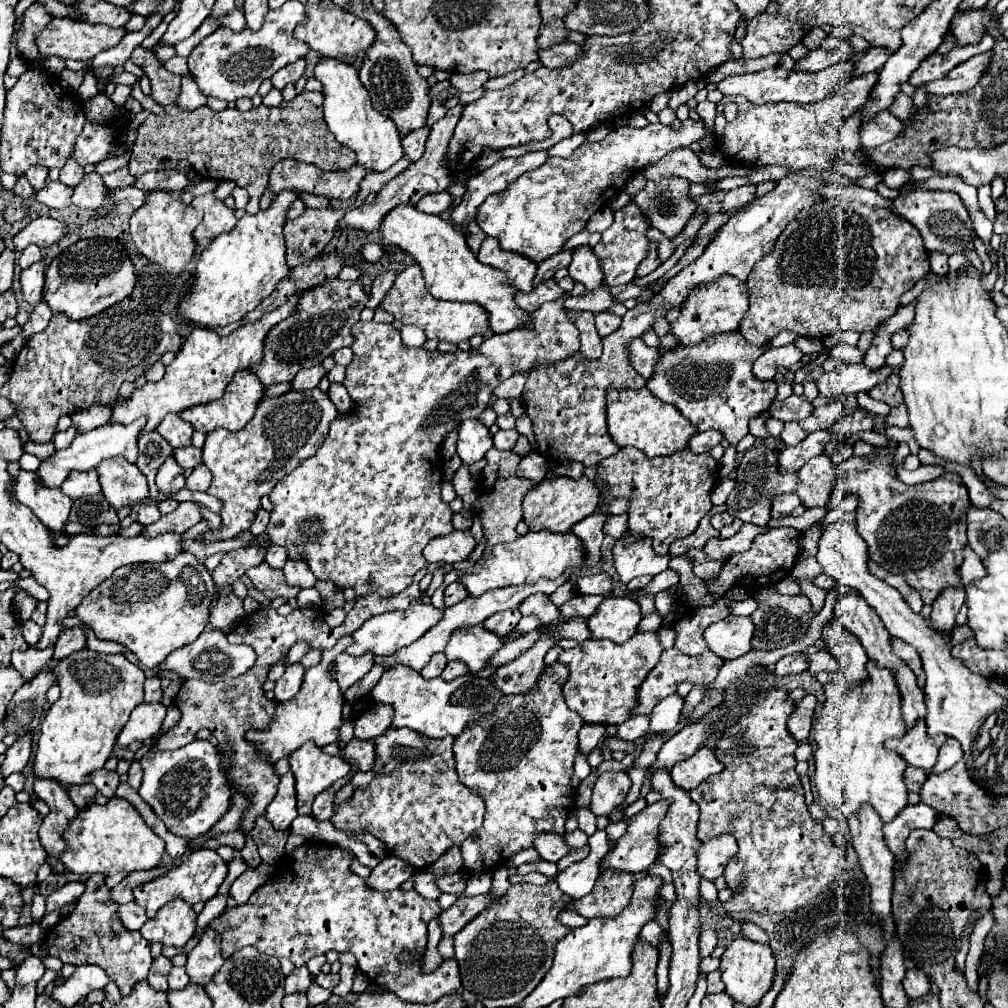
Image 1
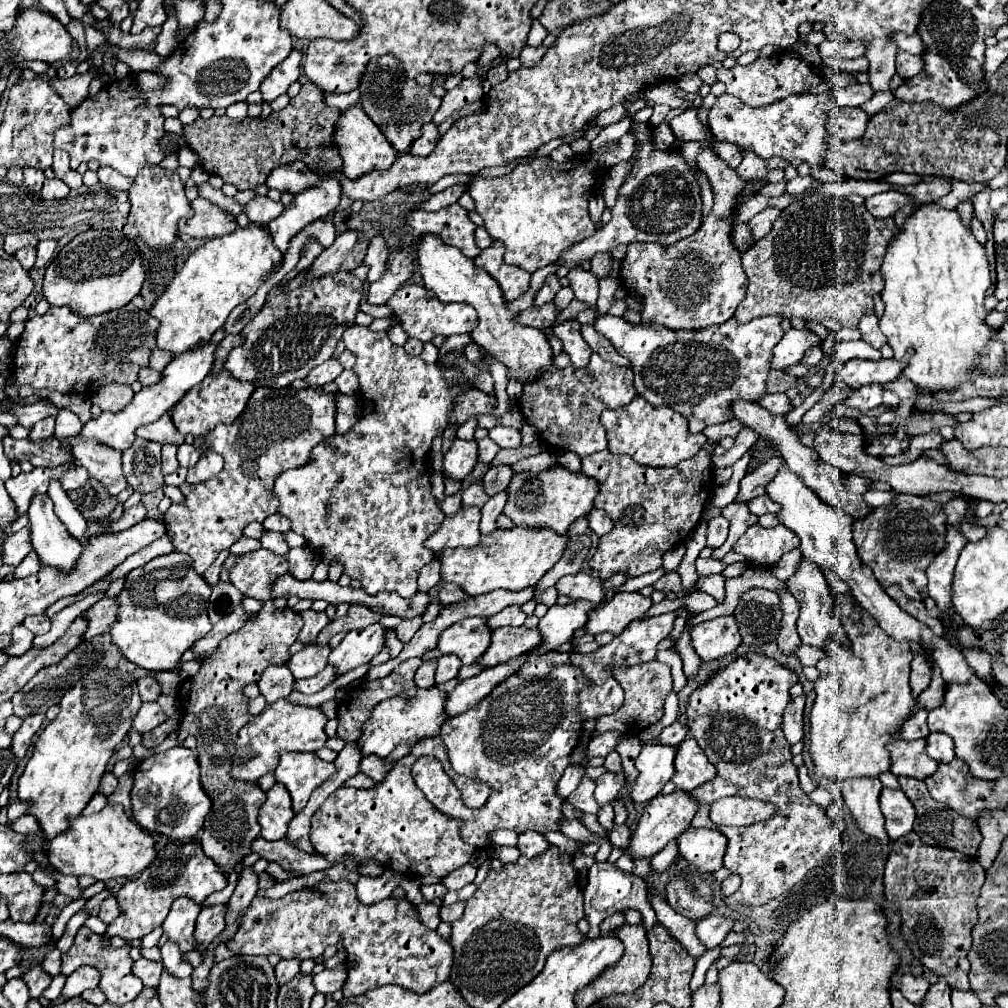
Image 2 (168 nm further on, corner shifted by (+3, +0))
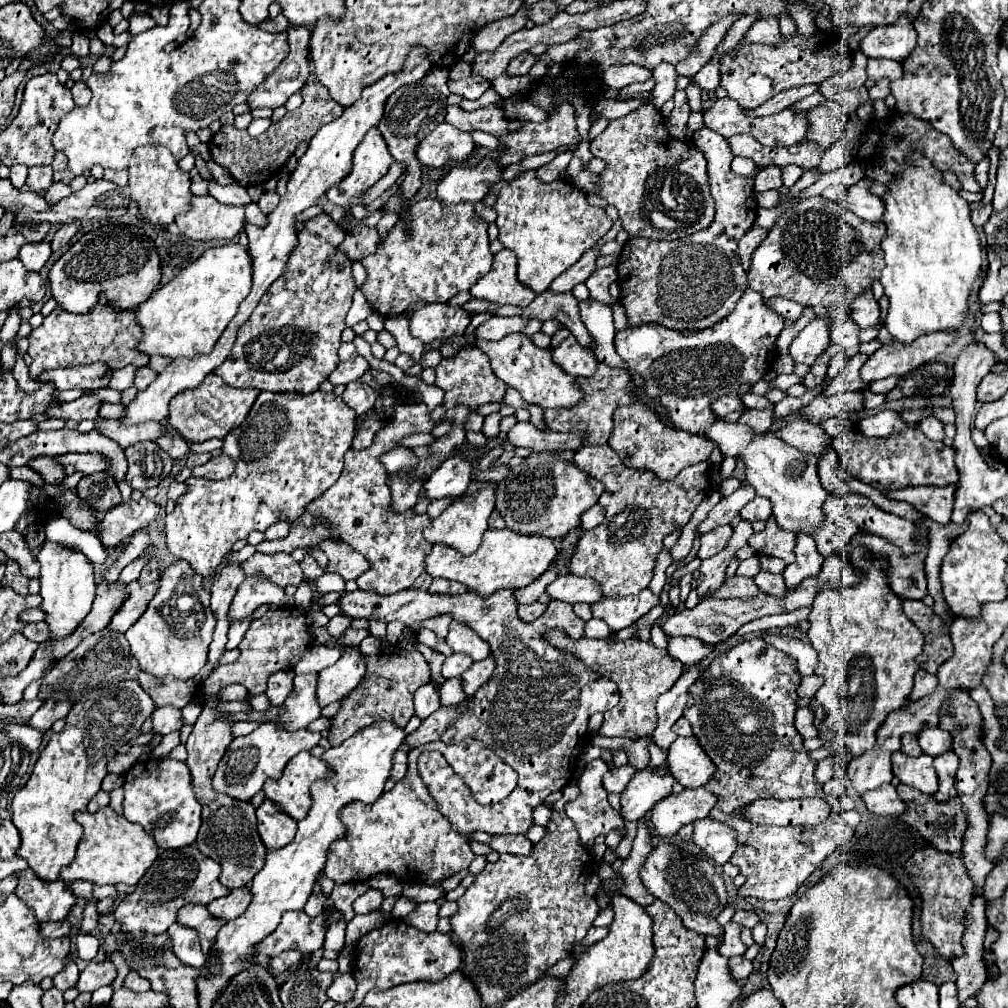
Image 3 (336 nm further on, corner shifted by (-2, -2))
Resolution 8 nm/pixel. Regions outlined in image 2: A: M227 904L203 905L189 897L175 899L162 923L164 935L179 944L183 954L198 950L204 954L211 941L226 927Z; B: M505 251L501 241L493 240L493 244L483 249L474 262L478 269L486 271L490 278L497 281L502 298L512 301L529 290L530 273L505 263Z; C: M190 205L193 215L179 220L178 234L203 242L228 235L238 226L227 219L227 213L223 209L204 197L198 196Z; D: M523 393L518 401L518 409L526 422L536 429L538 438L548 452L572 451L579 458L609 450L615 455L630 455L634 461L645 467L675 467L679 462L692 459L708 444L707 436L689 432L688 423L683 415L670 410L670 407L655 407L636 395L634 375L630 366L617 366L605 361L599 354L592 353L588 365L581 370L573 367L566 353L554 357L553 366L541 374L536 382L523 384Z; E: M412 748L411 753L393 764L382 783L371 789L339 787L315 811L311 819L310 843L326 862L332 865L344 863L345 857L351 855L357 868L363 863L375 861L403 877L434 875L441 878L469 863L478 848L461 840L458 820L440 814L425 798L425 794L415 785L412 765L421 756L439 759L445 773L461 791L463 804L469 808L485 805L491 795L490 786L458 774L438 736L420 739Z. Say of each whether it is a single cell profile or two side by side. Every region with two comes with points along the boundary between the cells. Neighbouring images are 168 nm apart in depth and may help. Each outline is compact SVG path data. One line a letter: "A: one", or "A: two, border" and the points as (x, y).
A: two, border (202, 907), (196, 916), (194, 928), (198, 949)
B: one
C: one
D: two, border (636, 395), (622, 407), (606, 409), (600, 415), (599, 420), (605, 431), (608, 449)
E: one

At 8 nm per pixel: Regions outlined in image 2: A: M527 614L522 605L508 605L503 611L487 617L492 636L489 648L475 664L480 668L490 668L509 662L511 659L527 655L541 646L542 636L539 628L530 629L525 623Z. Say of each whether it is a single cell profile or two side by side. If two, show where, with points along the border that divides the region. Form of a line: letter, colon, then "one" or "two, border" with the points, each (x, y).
A: two, border (523, 624), (519, 626), (498, 626), (492, 630)

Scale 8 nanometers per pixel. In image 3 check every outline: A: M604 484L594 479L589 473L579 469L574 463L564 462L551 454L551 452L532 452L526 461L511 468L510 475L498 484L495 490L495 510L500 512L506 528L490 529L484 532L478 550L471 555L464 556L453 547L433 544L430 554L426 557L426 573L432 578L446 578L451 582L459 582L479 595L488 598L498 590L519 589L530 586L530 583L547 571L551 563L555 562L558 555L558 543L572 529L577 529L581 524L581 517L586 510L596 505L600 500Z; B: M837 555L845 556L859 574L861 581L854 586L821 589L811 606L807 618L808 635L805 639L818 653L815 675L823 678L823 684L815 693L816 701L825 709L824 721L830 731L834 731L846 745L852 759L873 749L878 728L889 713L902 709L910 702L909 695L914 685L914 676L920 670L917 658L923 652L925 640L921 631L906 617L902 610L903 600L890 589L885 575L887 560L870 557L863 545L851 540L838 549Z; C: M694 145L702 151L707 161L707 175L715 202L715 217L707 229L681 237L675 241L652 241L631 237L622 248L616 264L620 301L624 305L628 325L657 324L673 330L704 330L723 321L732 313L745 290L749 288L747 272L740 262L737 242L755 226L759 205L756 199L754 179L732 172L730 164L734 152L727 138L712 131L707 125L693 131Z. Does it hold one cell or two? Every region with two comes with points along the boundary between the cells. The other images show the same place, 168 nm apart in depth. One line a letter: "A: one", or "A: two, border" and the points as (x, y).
A: two, border (506, 528), (509, 527), (519, 534), (548, 537), (556, 542)
B: one
C: one

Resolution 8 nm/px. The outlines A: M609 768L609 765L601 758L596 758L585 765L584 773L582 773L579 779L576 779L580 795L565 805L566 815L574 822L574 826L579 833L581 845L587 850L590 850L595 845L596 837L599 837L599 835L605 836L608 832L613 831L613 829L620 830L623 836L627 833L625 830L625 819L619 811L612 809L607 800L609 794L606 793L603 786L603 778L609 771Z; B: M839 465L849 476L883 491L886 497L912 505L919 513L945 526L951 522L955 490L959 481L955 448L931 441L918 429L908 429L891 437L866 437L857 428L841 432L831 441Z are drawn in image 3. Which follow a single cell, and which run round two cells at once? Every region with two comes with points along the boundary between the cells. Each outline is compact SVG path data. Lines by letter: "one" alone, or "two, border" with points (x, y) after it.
A: one
B: two, border (956, 485), (950, 483), (943, 486), (887, 486), (882, 490)

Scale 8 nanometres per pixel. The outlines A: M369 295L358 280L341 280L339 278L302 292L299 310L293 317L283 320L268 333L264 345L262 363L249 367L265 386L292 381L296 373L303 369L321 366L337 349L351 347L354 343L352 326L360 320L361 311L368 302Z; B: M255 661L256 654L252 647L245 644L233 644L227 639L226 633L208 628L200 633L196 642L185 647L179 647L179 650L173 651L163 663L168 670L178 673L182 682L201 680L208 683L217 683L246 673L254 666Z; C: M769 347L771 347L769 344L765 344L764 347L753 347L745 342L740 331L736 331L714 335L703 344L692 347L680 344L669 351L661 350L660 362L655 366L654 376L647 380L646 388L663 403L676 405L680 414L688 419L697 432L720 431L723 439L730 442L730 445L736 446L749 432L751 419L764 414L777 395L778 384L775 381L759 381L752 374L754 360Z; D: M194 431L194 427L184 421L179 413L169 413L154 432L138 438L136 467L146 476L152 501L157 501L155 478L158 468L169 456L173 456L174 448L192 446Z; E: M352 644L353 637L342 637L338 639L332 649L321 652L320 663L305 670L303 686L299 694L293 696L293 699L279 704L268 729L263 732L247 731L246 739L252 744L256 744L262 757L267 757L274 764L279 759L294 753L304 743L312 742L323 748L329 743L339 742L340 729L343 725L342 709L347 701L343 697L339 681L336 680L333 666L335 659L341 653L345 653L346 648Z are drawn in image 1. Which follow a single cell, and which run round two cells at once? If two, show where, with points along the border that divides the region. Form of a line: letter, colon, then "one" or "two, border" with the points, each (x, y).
A: one
B: one
C: one
D: two, border (155, 430), (165, 438), (175, 447)
E: one

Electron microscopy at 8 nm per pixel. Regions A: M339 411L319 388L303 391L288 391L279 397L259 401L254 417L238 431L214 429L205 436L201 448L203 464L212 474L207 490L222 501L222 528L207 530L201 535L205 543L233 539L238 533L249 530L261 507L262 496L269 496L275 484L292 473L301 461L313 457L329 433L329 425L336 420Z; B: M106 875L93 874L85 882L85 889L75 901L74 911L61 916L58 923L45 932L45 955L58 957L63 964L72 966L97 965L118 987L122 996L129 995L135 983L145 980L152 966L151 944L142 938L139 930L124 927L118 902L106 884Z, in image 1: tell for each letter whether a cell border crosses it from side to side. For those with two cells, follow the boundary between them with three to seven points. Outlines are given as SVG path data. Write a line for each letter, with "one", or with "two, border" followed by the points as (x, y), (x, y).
A: one
B: one

